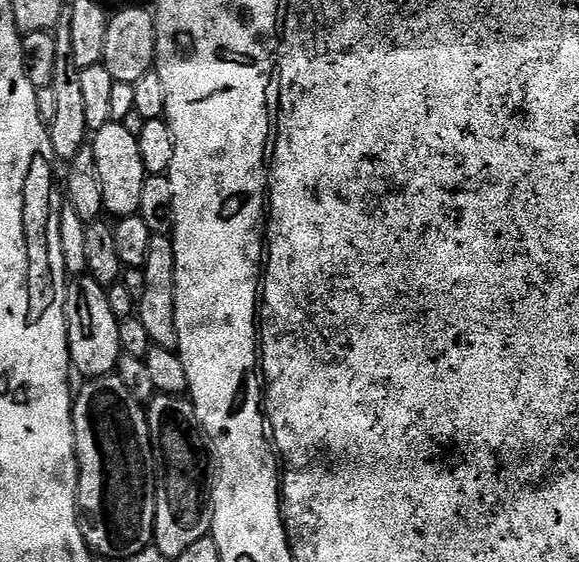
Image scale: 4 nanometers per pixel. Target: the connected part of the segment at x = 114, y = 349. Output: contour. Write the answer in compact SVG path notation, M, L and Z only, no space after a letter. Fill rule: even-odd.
M77 277L65 289L65 324L69 338L69 362L72 370L77 371L86 380L98 379L116 372L117 363L123 354L120 345L120 322L111 313L111 305L106 288L100 287L95 280L88 277Z

